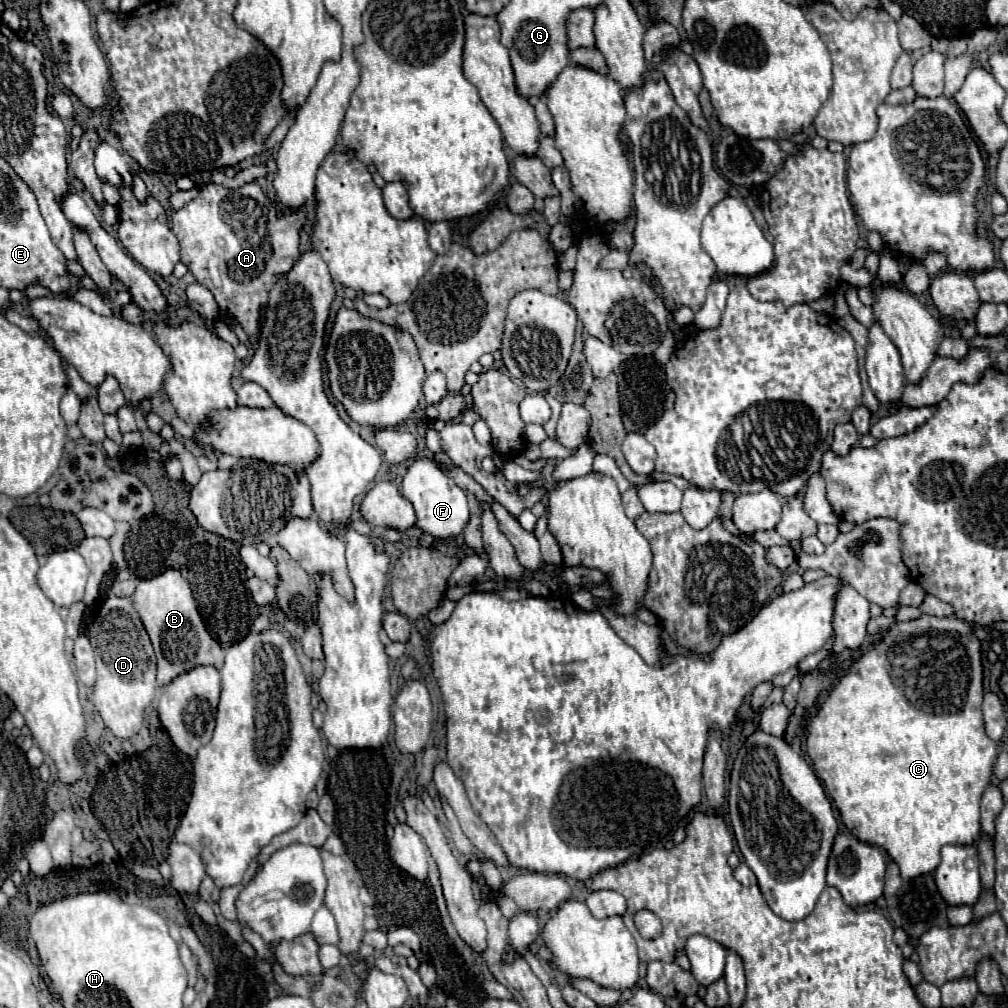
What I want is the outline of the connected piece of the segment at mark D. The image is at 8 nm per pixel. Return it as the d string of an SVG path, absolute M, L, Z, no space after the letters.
M109 595L89 629L89 641L97 655L93 705L103 723L121 739L129 739L141 729L145 709L151 705L157 691L153 647L137 611L131 609L133 601L129 597Z

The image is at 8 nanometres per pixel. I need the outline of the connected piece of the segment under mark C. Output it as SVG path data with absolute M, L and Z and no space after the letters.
M923 615L921 619L907 621L907 623L895 623L883 637L877 647L873 647L869 653L859 657L855 663L847 667L843 677L837 681L837 685L831 689L827 699L821 703L817 715L811 719L807 727L807 753L813 761L813 769L817 777L823 781L827 793L835 801L841 819L845 827L861 841L877 845L885 849L893 861L897 861L901 869L903 879L913 879L917 875L925 875L937 869L941 847L943 845L973 845L981 835L979 825L979 803L985 787L991 781L993 765L997 759L997 743L991 741L985 735L985 723L981 713L981 701L983 701L983 665L981 665L981 643L977 637L971 635L971 627L951 617L931 617Z

